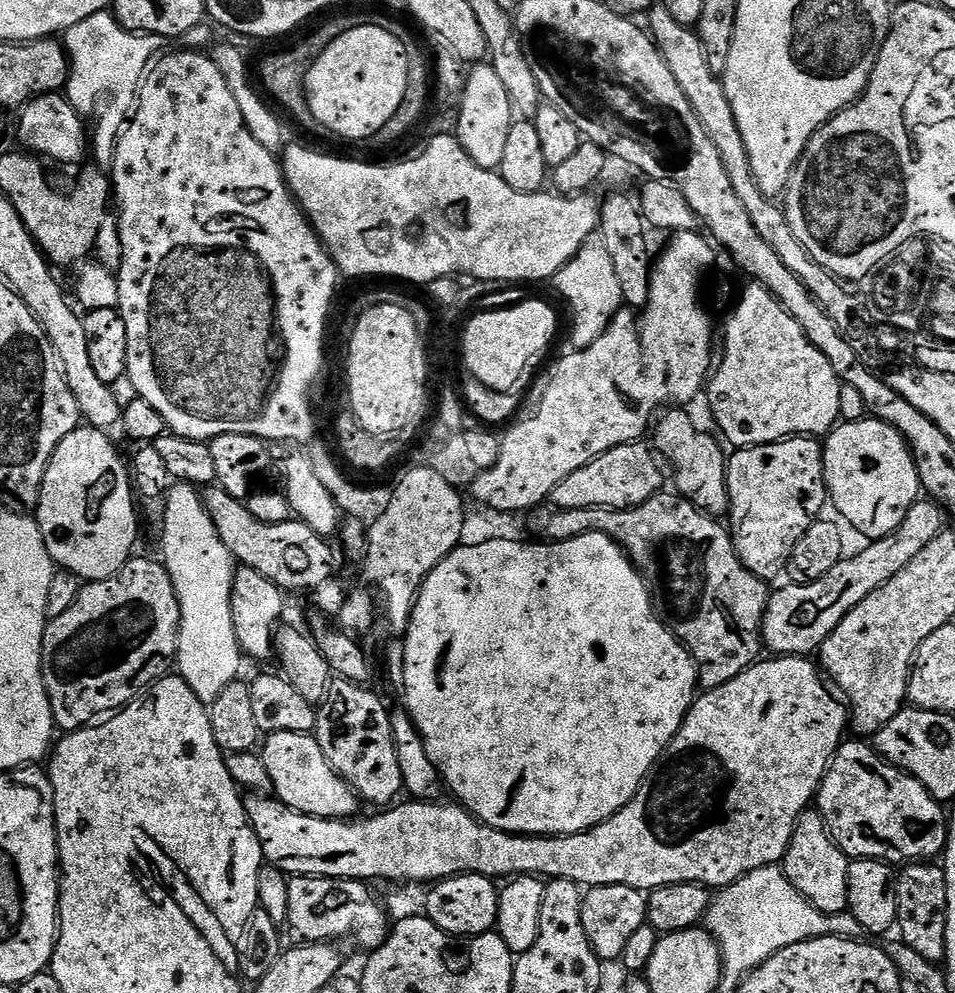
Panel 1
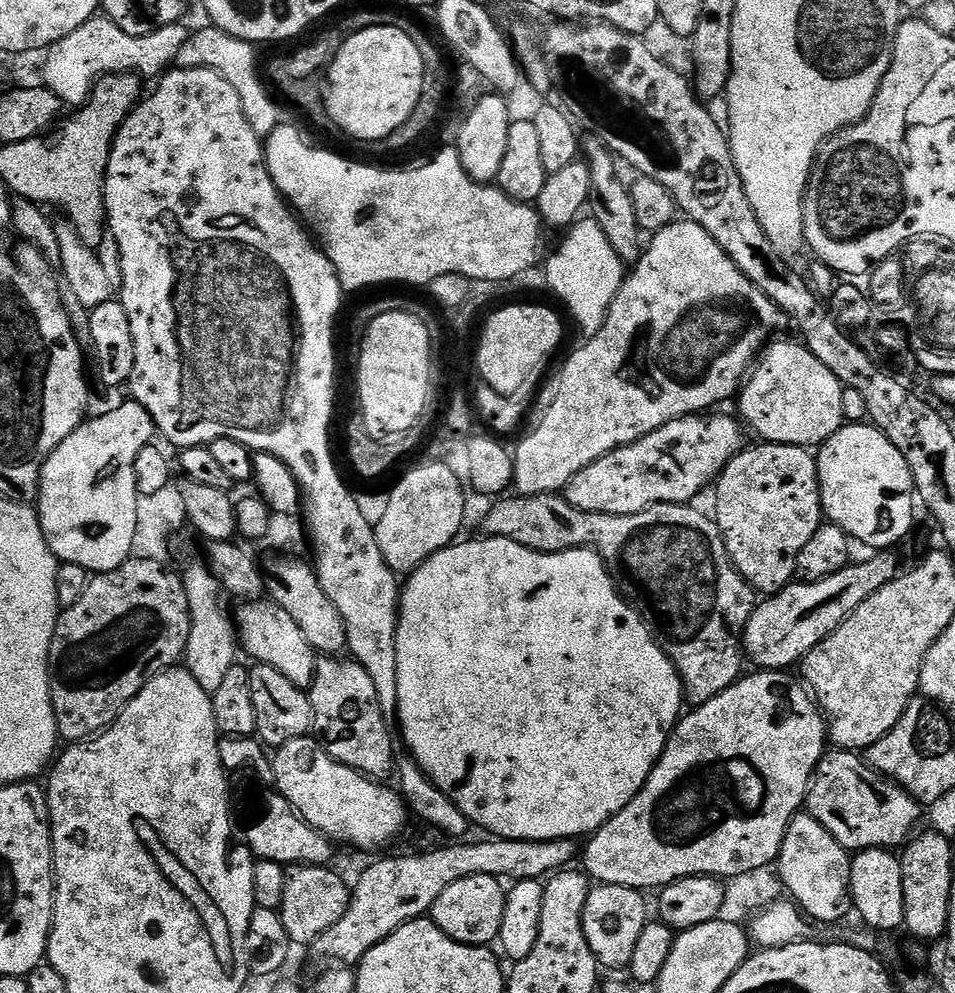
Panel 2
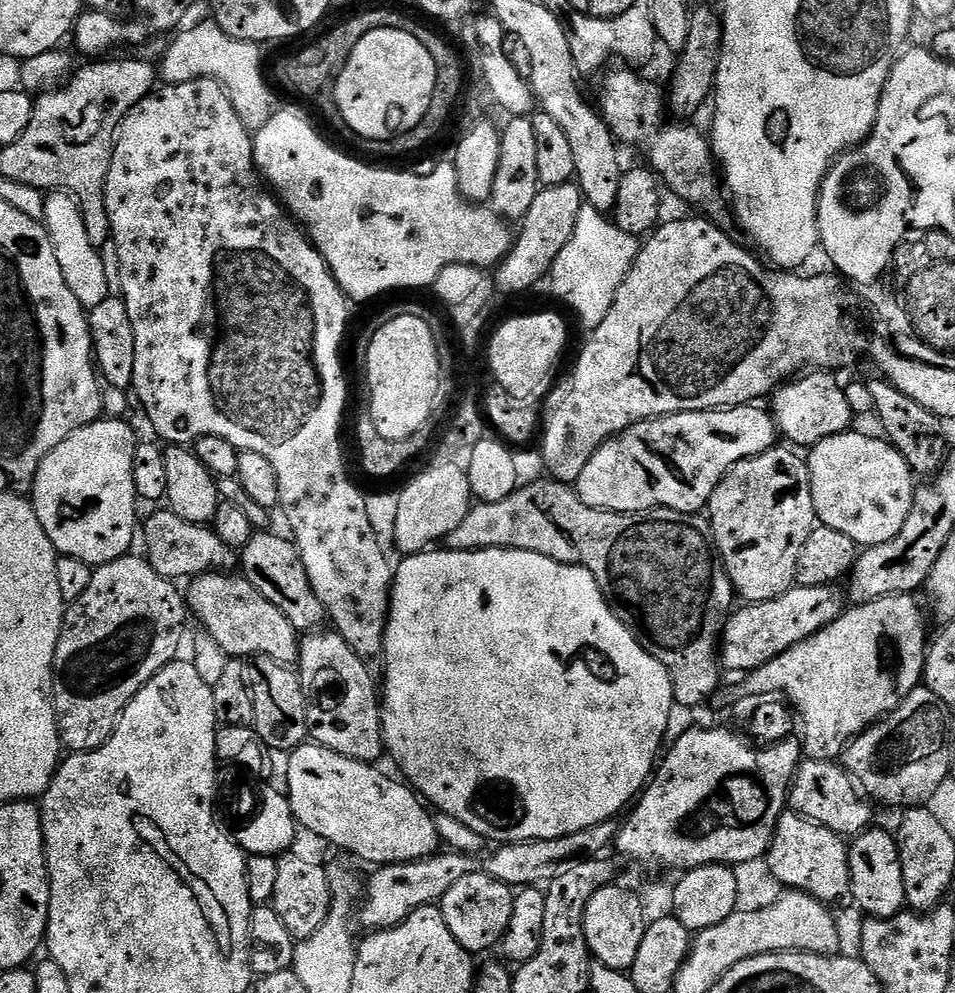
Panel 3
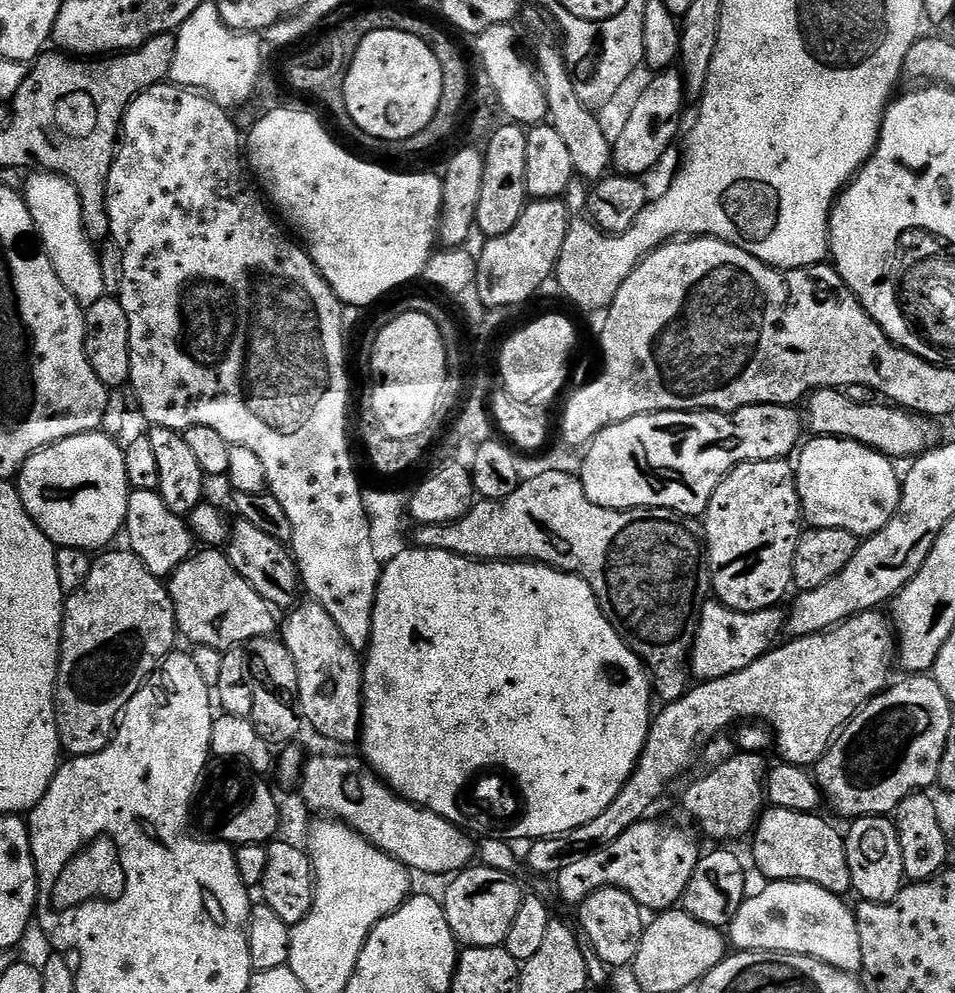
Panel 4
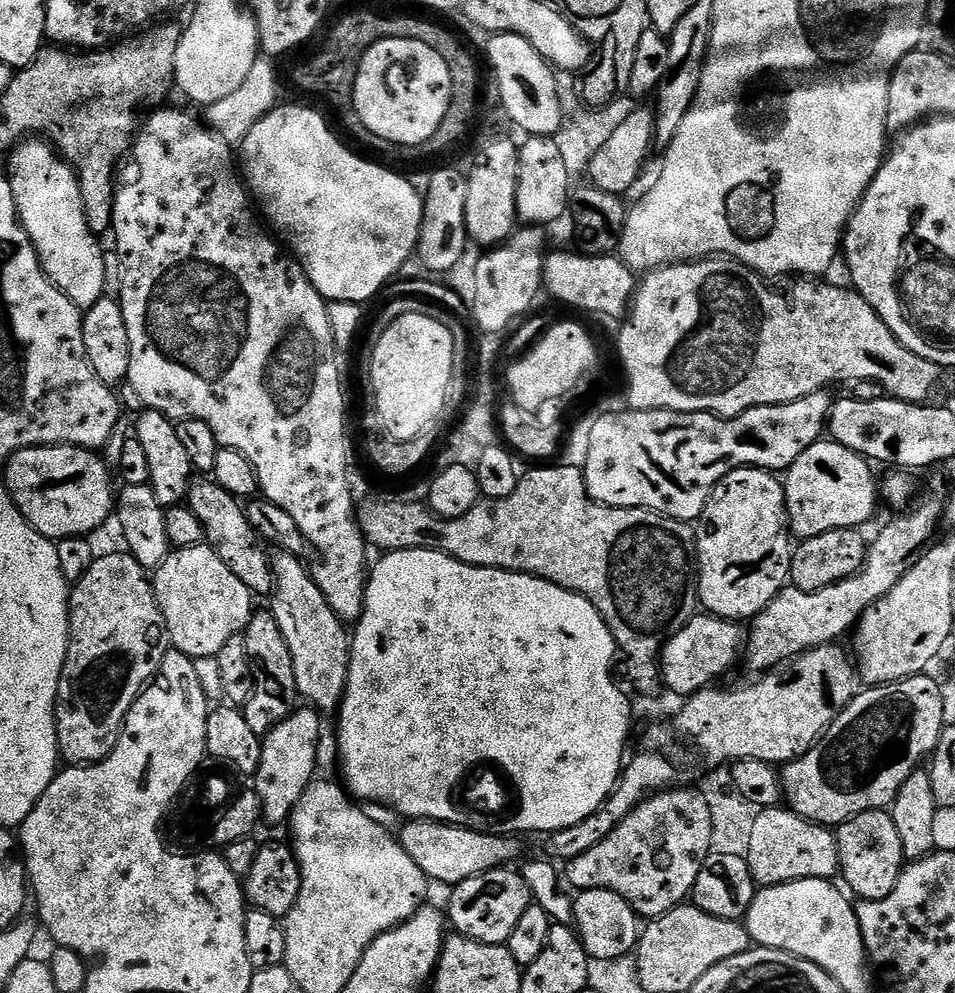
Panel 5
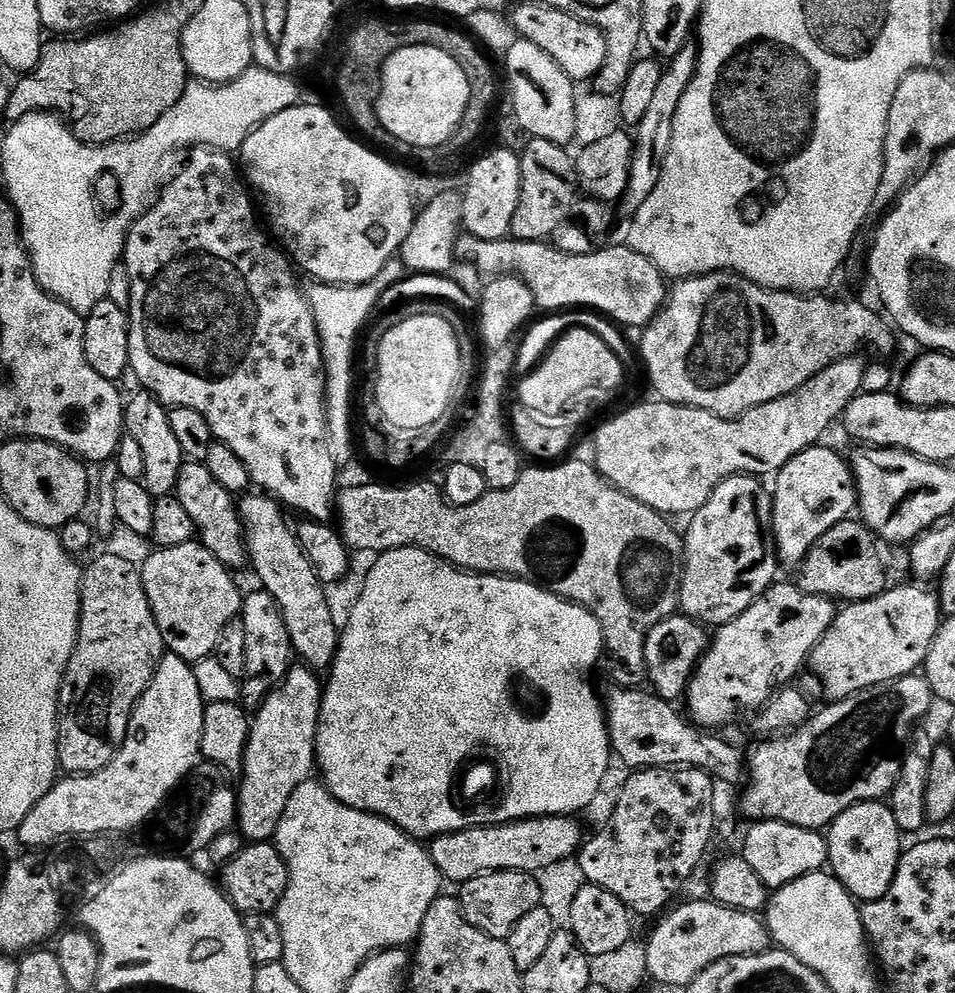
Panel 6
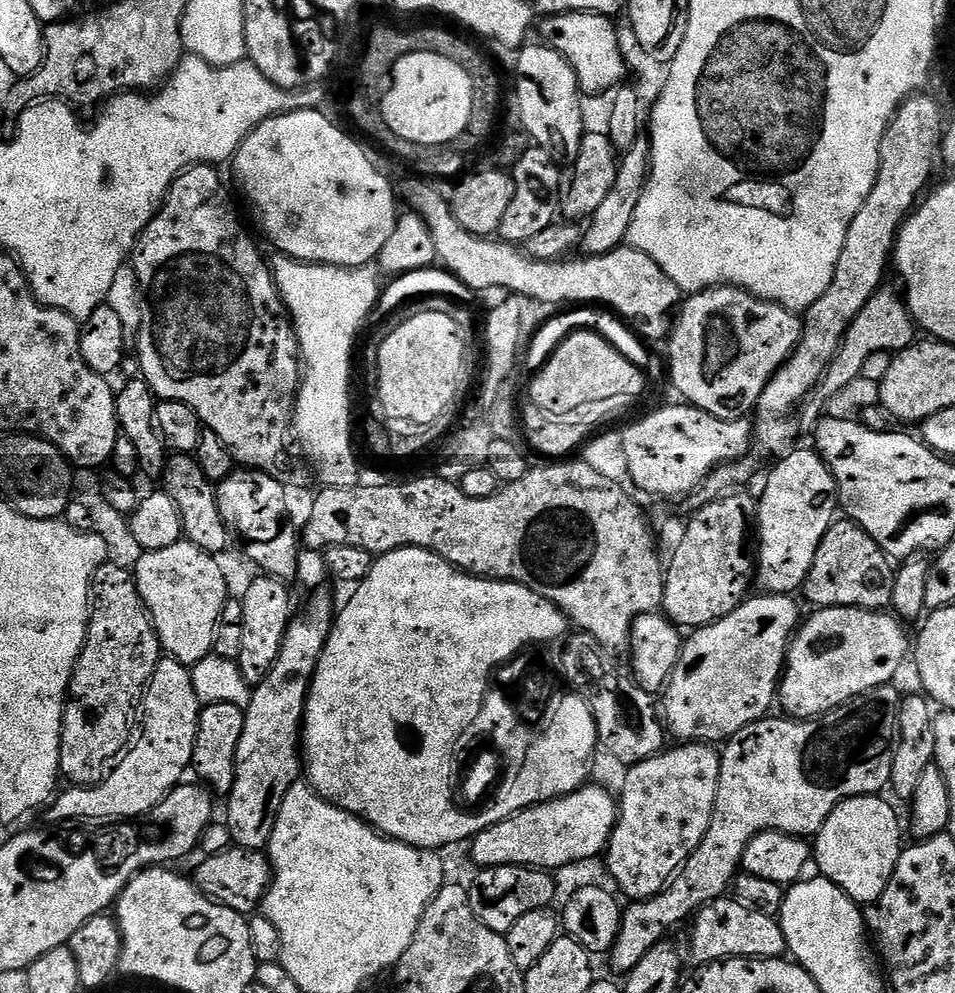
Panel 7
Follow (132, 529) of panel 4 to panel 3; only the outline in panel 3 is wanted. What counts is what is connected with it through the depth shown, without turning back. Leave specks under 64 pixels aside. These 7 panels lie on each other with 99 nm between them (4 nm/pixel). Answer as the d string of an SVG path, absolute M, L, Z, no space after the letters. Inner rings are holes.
M167 510L156 512L148 521L142 524L142 540L148 547L146 559L168 580L180 582L183 576L195 578L206 572L216 570L232 570L237 567L238 556L233 549L218 538L211 527L186 522L186 518L178 518L178 514Z

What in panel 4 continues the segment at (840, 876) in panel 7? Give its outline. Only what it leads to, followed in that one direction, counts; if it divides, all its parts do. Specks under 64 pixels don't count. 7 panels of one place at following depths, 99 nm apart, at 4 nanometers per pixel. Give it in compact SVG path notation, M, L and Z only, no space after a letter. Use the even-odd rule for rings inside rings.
M861 816L846 828L844 845L846 862L850 862L852 892L869 904L888 904L906 883L902 866L902 846L898 842L895 823L888 816Z

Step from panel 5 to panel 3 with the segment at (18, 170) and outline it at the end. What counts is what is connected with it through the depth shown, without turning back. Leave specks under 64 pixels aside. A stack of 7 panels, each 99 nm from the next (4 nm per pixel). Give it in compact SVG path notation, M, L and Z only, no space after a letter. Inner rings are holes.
M53 191L44 201L44 219L42 221L50 234L50 242L54 242L54 254L58 254L58 266L62 266L62 278L66 278L66 286L70 286L74 298L85 310L98 306L98 302L108 299L108 283L106 282L106 266L102 266L100 253L90 242L90 234L86 234L86 222L80 213L80 206L67 192Z

